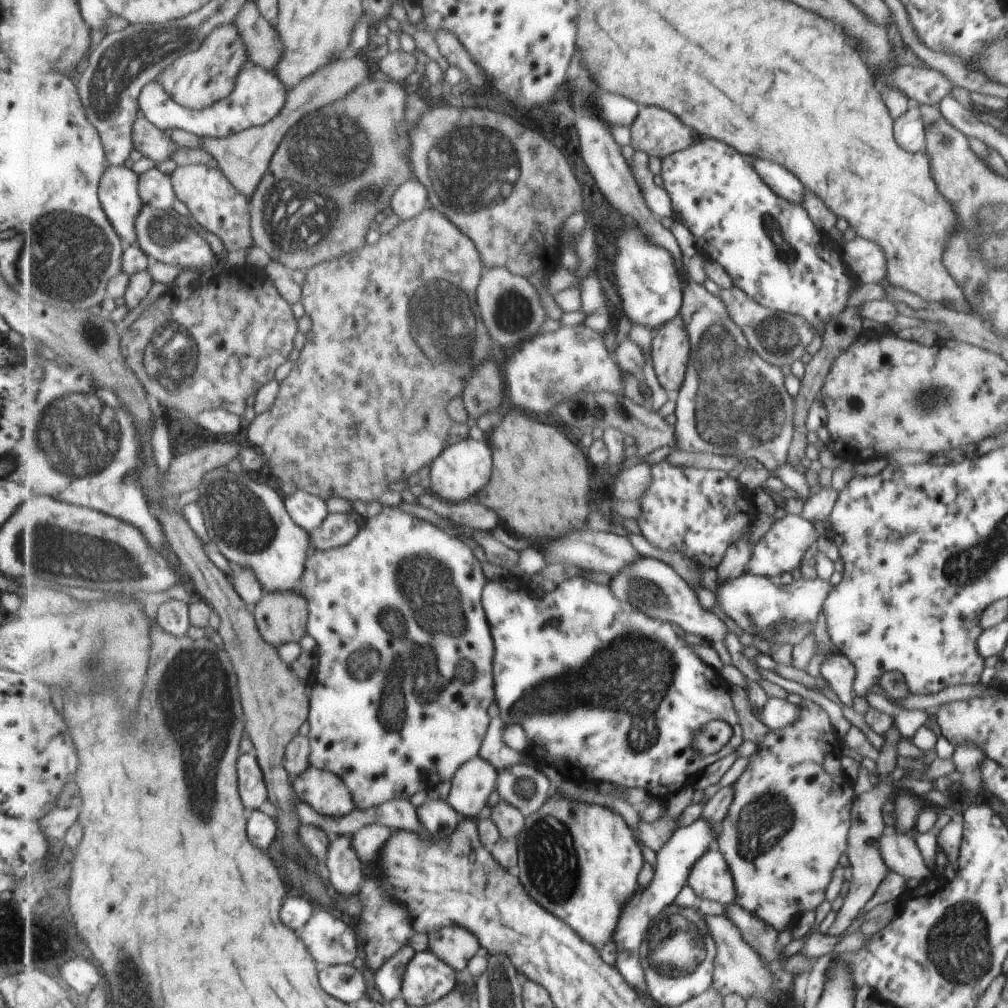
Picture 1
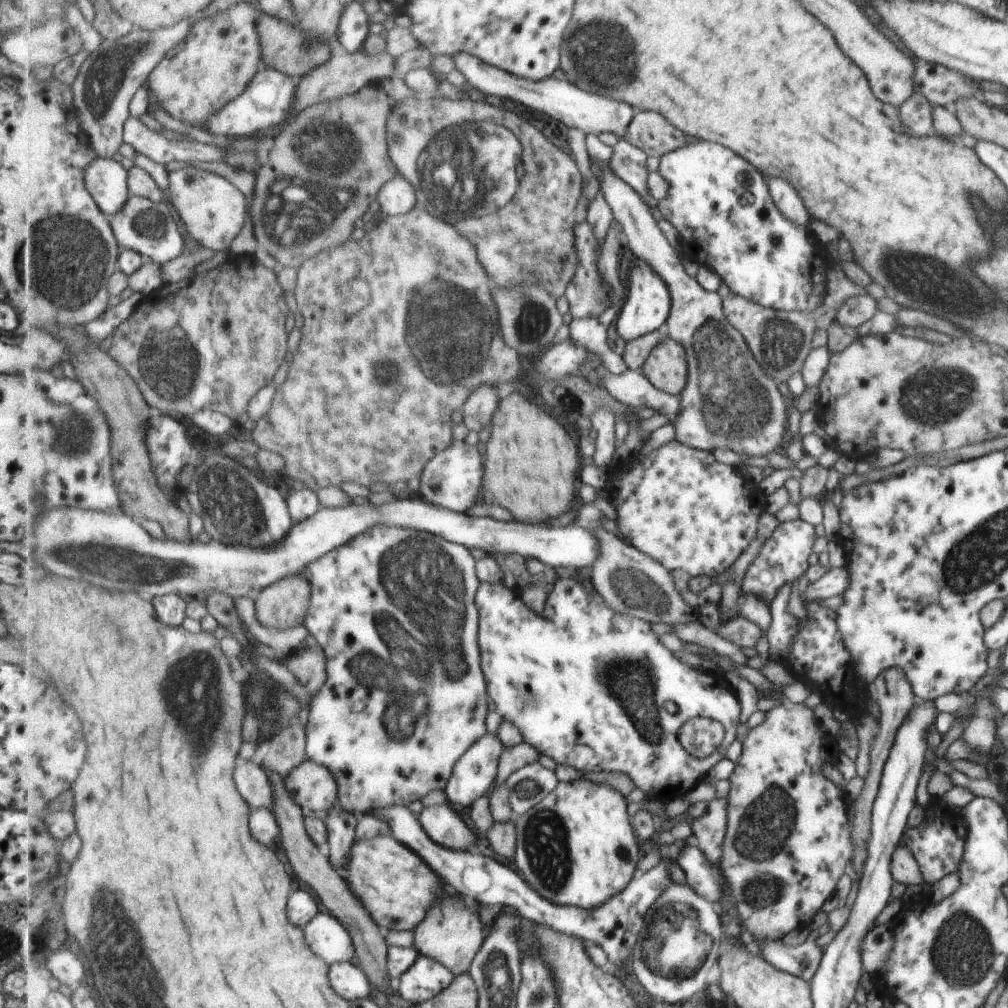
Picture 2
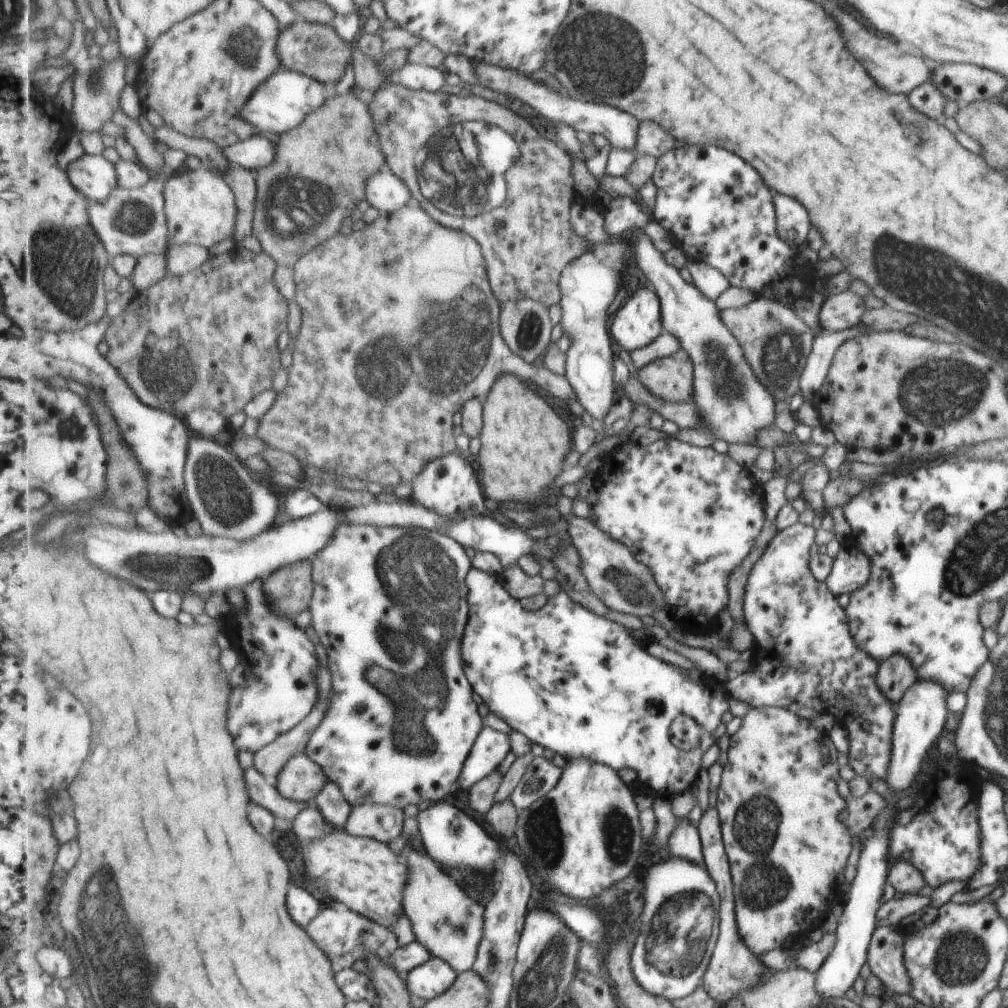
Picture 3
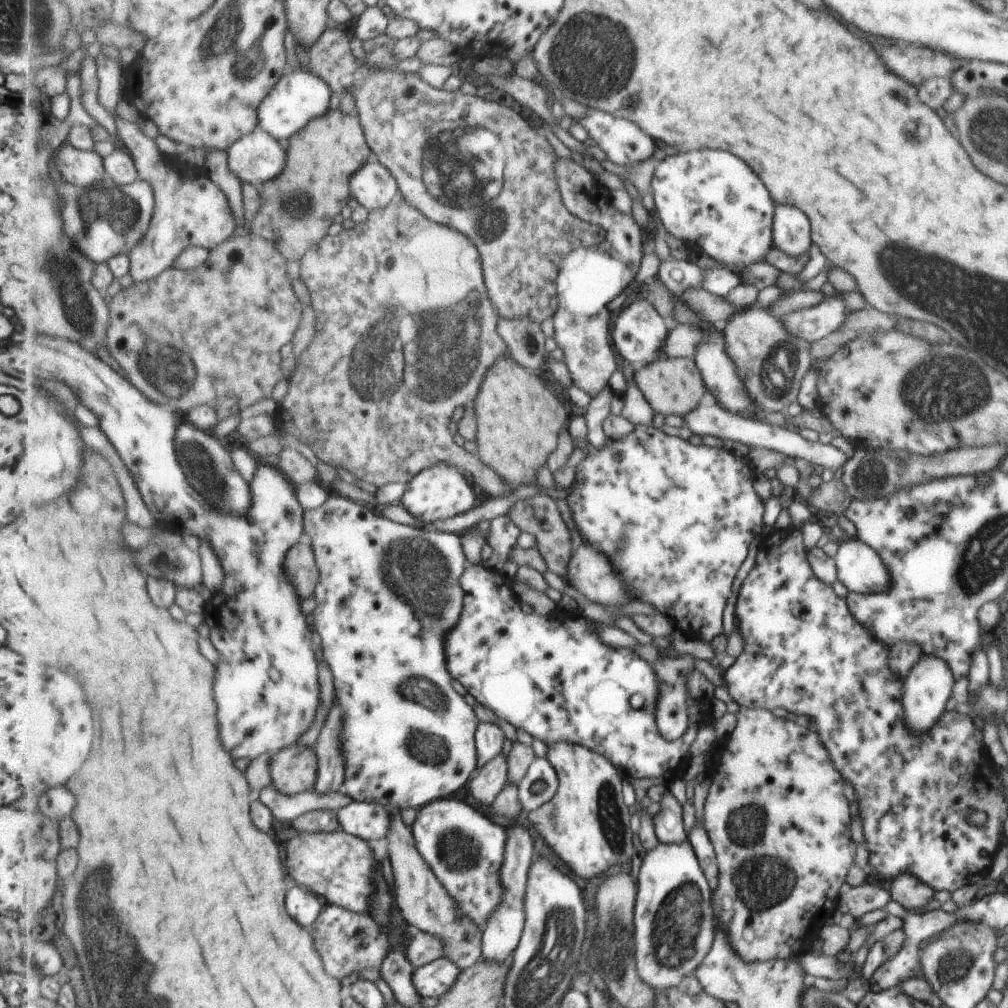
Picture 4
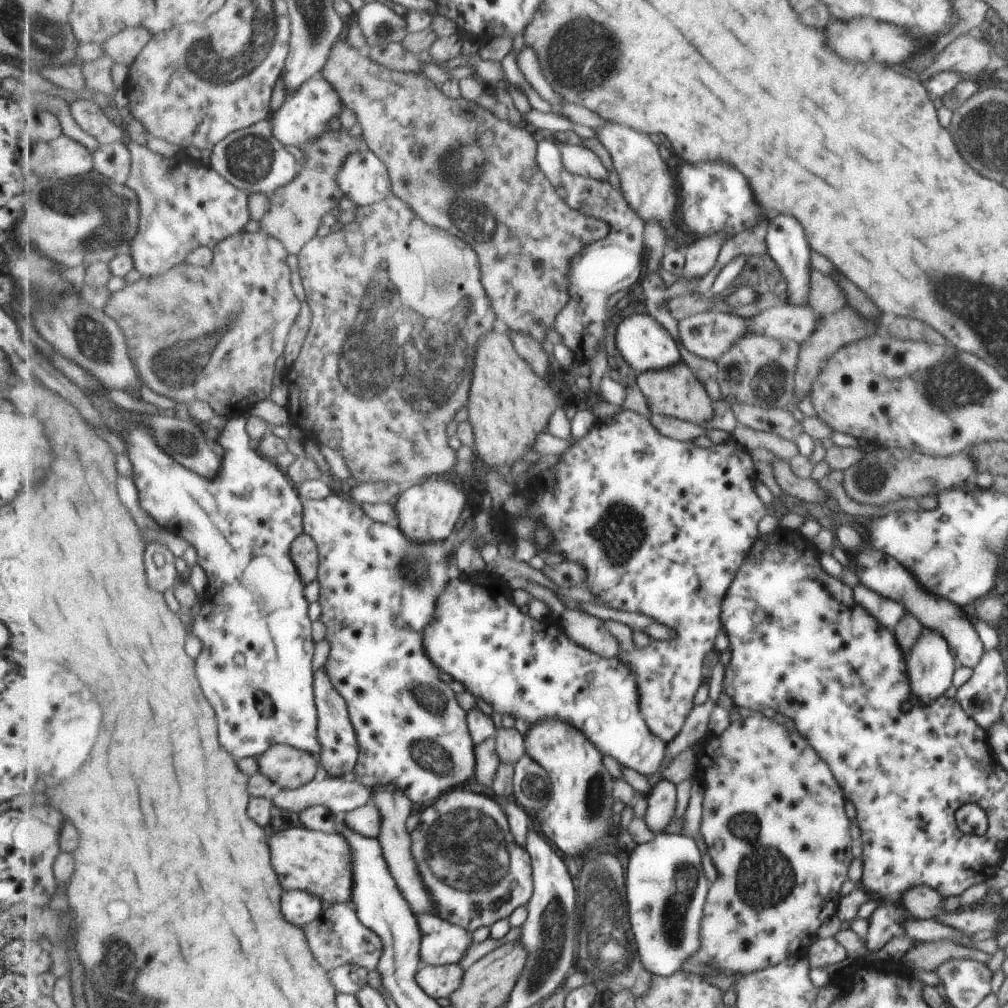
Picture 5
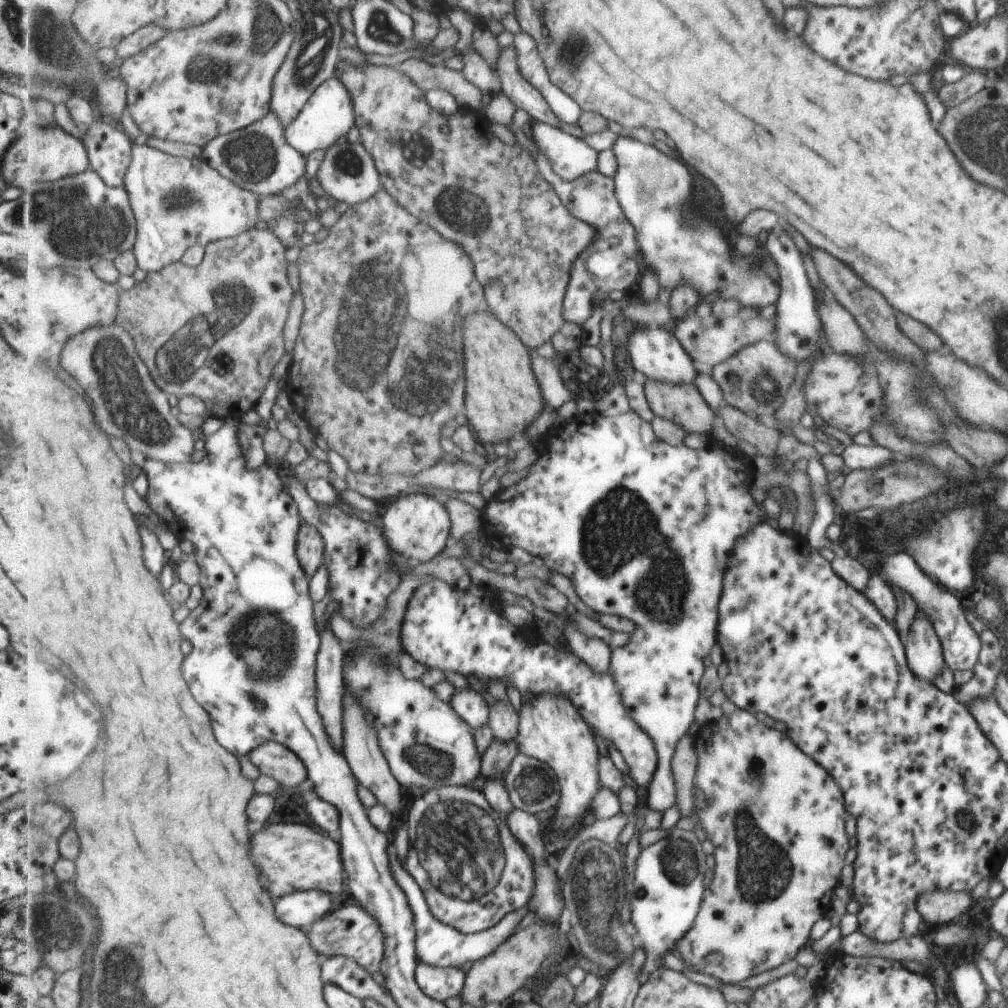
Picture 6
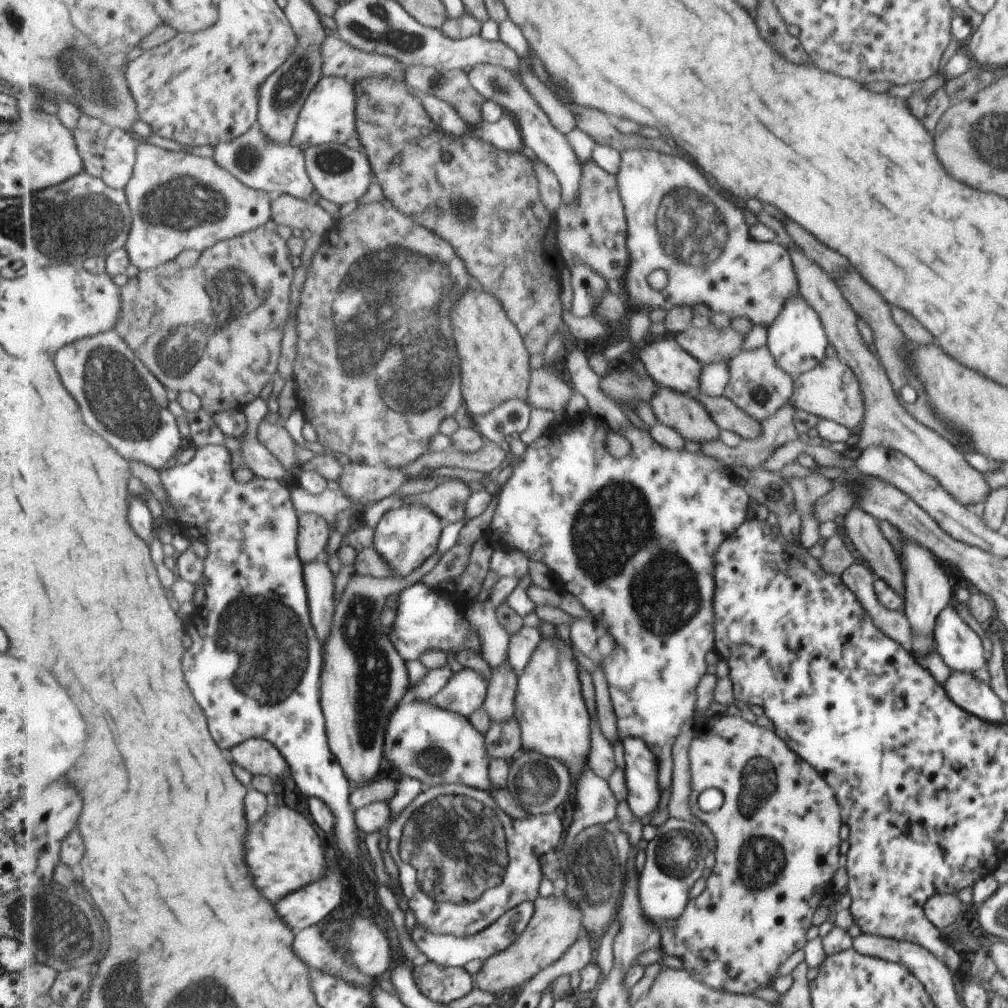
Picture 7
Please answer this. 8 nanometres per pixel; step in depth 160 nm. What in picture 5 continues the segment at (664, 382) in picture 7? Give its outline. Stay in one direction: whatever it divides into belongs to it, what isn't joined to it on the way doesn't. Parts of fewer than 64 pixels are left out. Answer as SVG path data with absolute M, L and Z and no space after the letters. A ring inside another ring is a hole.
M635 313L622 320L616 332L616 345L620 354L638 374L670 369L683 362L679 341L674 338L670 330L659 322L655 322L653 317L647 313Z

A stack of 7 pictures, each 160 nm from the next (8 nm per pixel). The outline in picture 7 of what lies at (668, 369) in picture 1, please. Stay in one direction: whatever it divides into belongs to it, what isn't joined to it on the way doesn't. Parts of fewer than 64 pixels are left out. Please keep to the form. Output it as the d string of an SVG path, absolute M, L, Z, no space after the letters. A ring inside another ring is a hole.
M658 384L651 405L659 422L678 427L687 440L703 444L718 438L718 426L702 404L688 394Z

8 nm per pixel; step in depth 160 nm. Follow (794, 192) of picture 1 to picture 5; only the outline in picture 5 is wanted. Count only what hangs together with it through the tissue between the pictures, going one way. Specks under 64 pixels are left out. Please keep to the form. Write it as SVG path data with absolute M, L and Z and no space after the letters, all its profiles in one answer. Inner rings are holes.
M777 215L772 218L764 234L766 253L775 262L775 266L780 272L781 278L786 284L786 302L789 305L807 305L807 284L809 284L809 247L805 230L798 220L793 220L791 216Z

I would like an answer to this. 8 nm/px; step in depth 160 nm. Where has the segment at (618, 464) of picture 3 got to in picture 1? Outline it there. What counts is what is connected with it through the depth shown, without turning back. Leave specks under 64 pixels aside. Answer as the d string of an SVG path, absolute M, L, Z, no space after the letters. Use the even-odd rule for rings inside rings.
M663 459L652 466L652 481L638 500L642 511L637 524L643 536L657 548L682 553L698 566L699 579L707 568L716 568L727 548L745 536L751 506L739 496L739 483L726 472L671 465Z

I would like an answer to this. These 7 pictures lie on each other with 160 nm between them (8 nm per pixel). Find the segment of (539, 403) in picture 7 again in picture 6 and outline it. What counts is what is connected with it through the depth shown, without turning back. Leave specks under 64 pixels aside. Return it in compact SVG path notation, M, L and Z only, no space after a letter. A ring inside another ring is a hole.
M532 352L534 373L542 387L542 395L545 398L546 407L551 409L561 408L571 400L571 392L567 390L565 382L561 380L561 372L553 364L551 359L543 358Z

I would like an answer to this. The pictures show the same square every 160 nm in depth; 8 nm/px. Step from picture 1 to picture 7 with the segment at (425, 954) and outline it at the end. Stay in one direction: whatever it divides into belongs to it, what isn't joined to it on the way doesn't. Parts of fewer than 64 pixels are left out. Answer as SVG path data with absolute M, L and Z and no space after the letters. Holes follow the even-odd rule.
M435 961L413 968L415 982L427 995L438 1003L449 1004L467 996L475 987L475 976L465 968L441 966Z

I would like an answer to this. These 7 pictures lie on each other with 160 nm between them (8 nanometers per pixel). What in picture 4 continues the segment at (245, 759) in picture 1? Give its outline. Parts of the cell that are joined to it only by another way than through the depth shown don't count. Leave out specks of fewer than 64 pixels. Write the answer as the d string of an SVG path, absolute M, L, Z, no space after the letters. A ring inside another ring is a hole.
M273 784L265 787L255 798L259 798L281 822L293 824L301 815L314 810L327 809L338 811L355 802L354 798L345 791L329 794L317 792L315 788L304 793L284 795Z

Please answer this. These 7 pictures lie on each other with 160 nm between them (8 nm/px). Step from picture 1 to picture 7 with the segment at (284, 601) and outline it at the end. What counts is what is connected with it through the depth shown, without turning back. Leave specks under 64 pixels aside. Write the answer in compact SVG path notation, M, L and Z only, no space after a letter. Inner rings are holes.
M315 513L298 515L298 553L304 564L322 558L331 536L331 524Z

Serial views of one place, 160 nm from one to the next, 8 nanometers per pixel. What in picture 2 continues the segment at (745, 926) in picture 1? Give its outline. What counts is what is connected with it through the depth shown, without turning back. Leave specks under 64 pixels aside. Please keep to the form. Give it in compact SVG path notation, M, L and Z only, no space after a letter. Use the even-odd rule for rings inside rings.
M809 929L804 942L799 945L783 945L780 940L758 942L761 958L777 970L801 977L809 983L822 960L823 949L815 944L818 936L817 929Z

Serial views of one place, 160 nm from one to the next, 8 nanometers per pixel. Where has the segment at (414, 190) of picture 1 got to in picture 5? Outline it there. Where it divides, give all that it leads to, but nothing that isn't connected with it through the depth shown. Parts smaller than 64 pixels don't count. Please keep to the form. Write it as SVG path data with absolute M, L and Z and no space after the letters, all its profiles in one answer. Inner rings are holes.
M362 135L359 136L361 148L347 155L342 168L338 170L337 182L344 196L356 206L374 205L393 194L393 182L386 164L369 148Z

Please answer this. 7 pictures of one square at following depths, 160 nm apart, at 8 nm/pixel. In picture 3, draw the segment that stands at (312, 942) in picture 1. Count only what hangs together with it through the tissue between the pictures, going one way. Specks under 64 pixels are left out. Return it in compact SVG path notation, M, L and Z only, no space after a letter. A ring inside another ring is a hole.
M328 901L328 907L322 909L314 920L315 922L311 922L311 926L307 928L307 932L315 938L319 946L323 946L323 952L331 958L335 966L335 972L351 969L357 960L367 962L370 955L388 960L393 958L399 948L397 936L390 928L364 917L339 901Z

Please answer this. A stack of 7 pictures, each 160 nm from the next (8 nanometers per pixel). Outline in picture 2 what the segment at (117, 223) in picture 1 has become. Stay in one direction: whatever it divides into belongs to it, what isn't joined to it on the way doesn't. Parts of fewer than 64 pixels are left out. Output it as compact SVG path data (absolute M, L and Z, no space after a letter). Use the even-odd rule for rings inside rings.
M99 157L86 168L86 187L107 216L122 211L131 196L129 171L111 157Z

